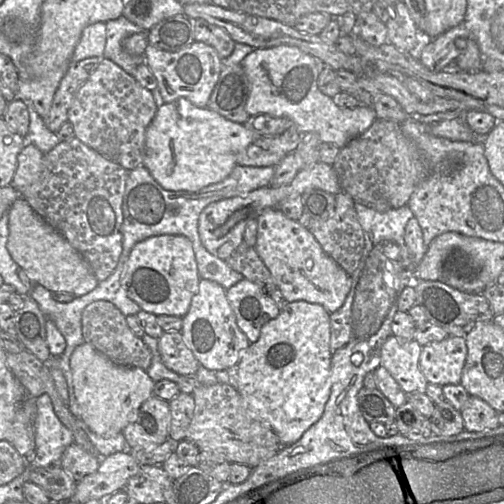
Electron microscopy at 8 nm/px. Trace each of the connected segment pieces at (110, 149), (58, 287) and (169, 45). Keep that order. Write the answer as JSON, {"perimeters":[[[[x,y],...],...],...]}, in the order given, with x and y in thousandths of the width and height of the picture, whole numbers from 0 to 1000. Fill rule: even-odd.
{"perimeters":[[[[202,111],[194,133],[153,181],[135,218],[135,240],[161,282],[258,339],[284,327],[288,264],[310,218],[302,183],[228,123]]],[[[44,389],[18,415],[16,454],[16,500],[69,563],[83,565],[103,581],[131,579],[149,589],[177,581],[194,565],[196,558],[175,520]]],[[[365,26],[321,38],[298,56],[292,83],[335,103],[355,101],[375,91],[385,79],[377,38]]]]}

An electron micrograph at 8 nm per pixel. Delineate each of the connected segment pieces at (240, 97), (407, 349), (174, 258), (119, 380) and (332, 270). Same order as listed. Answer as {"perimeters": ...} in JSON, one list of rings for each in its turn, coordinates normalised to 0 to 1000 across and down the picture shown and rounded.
{"perimeters":[[[[478,125],[440,131],[411,212],[442,232],[482,246],[496,228],[486,218],[494,161]]],[[[772,667],[754,696],[754,724],[768,732],[806,782],[841,780],[849,764],[831,728],[837,687],[817,675]]],[[[313,466],[286,474],[262,492],[246,526],[240,563],[252,587],[270,599],[280,615],[310,627],[333,625],[363,629],[371,623],[379,595],[393,577],[395,540],[381,480],[363,466]]],[[[171,679],[147,692],[139,732],[159,831],[204,869],[224,867],[268,835],[280,804],[304,784],[308,758],[290,734],[232,724]]],[[[554,413],[524,417],[510,438],[506,496],[567,597],[609,597],[639,605],[653,621],[669,617],[696,573],[694,546],[643,500],[609,452],[565,429]]]]}

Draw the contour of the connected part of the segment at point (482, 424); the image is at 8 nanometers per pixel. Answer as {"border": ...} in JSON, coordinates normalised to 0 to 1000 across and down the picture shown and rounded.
{"border":[[[931,784],[911,815],[923,855],[948,857],[990,845],[988,817],[944,786]]]}

